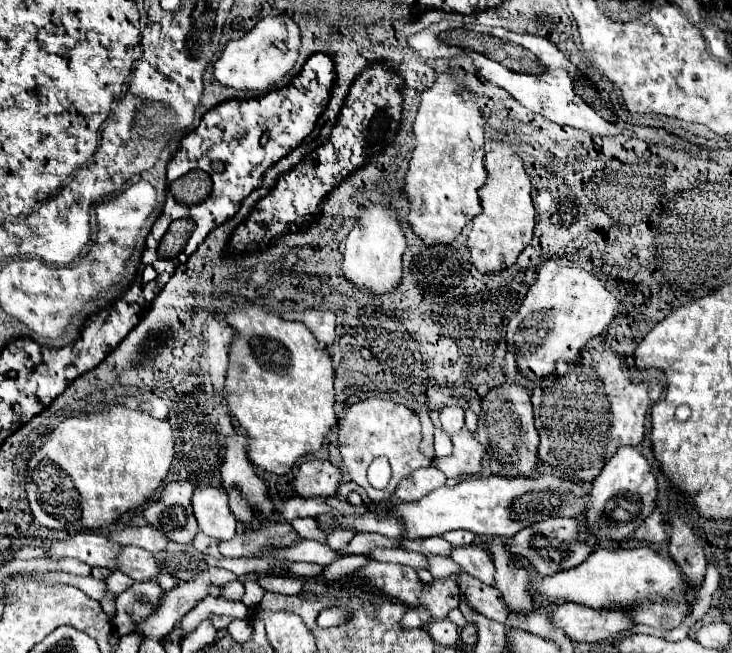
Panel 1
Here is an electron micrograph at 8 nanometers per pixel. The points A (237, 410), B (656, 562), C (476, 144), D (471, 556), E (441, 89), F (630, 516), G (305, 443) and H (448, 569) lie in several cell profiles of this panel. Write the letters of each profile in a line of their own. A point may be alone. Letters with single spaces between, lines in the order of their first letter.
A G
B
C E
D
F
H

